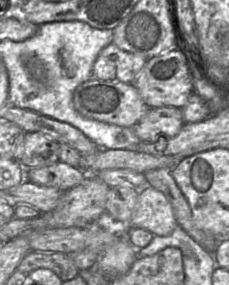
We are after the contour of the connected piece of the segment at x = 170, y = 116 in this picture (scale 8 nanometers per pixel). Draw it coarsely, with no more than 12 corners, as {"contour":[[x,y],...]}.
{"contour":[[149,108],[132,128],[141,141],[176,136],[182,109]]}

